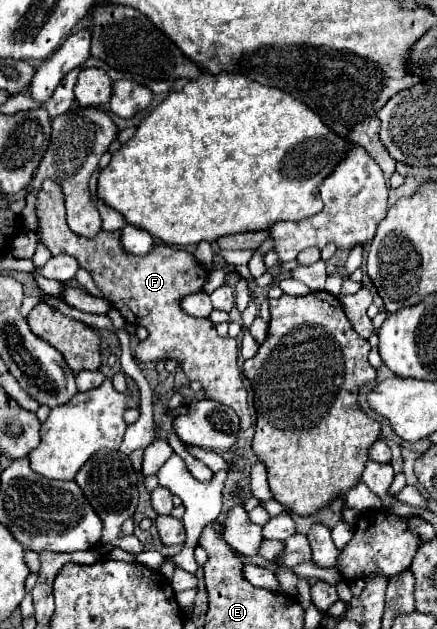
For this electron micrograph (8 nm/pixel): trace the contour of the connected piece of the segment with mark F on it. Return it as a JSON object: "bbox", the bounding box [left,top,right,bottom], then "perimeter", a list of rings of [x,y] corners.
{"bbox":[36,180,250,428],"perimeter":[[[46,180],[36,202],[40,226],[40,240],[52,254],[70,254],[78,260],[80,268],[86,268],[96,286],[104,292],[104,298],[122,314],[126,324],[144,326],[148,338],[138,344],[136,360],[178,360],[188,380],[198,380],[204,390],[204,398],[218,400],[230,406],[238,418],[240,428],[250,428],[250,412],[246,402],[246,388],[238,368],[238,344],[234,338],[220,338],[216,326],[210,320],[192,318],[180,308],[180,298],[200,292],[208,280],[208,270],[194,258],[194,254],[166,244],[156,244],[148,254],[136,256],[124,250],[120,242],[120,230],[100,230],[94,238],[76,236],[66,224],[64,192],[54,180]]]}

